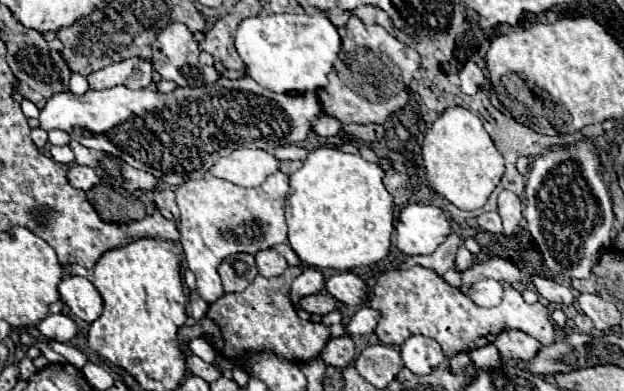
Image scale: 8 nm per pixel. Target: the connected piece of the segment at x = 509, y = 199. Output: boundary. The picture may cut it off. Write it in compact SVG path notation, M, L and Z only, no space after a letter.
M502 191L498 195L498 213L504 223L504 235L512 235L522 219L522 203L512 191Z

